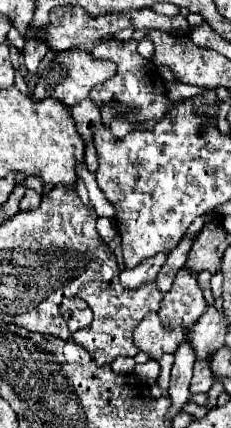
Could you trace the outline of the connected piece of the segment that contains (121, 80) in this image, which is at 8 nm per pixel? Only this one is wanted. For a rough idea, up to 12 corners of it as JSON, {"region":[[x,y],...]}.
{"region":[[101,41],[117,73],[89,99],[129,109],[117,121],[159,121],[175,105],[137,41]]}

